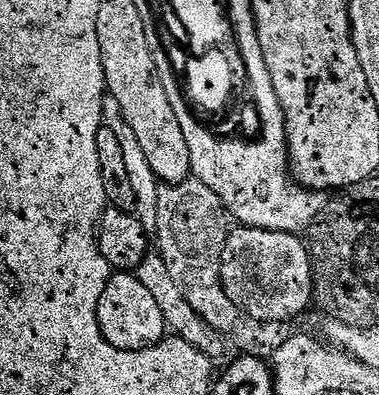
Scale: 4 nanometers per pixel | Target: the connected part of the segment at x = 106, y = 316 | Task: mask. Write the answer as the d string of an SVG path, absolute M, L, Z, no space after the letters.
M133 273L110 274L107 289L103 289L103 297L99 297L97 316L103 337L120 351L148 351L167 335L159 304L144 287L143 281L139 281Z

